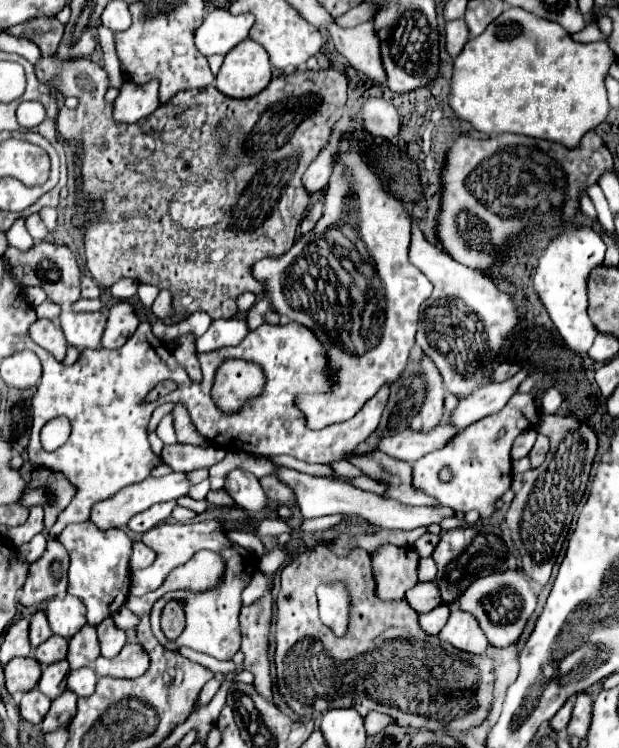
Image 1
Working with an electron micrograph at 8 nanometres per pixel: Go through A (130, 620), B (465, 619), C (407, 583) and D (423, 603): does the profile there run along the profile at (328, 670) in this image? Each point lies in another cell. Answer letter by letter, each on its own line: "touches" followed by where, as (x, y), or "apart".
A: apart
B: touches (458, 648)
C: touches (375, 584)
D: touches (409, 607)

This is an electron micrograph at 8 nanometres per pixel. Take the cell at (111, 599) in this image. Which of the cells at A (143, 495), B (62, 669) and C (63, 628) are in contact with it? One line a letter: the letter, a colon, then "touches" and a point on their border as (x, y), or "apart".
A: touches (106, 528)
B: apart
C: touches (82, 603)

